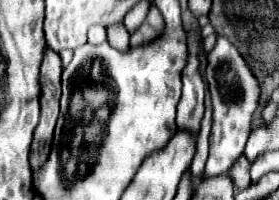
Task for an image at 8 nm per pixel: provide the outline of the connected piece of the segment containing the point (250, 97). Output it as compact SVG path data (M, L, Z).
M218 37L214 49L208 53L208 65L206 65L204 75L208 79L212 105L214 105L210 155L208 155L206 167L204 167L204 177L214 177L214 175L228 171L234 165L234 161L242 155L246 139L250 135L252 113L256 111L256 105L258 105L260 87L258 87L258 81L254 79L252 71L248 69L246 61L238 53L238 49L224 37Z

